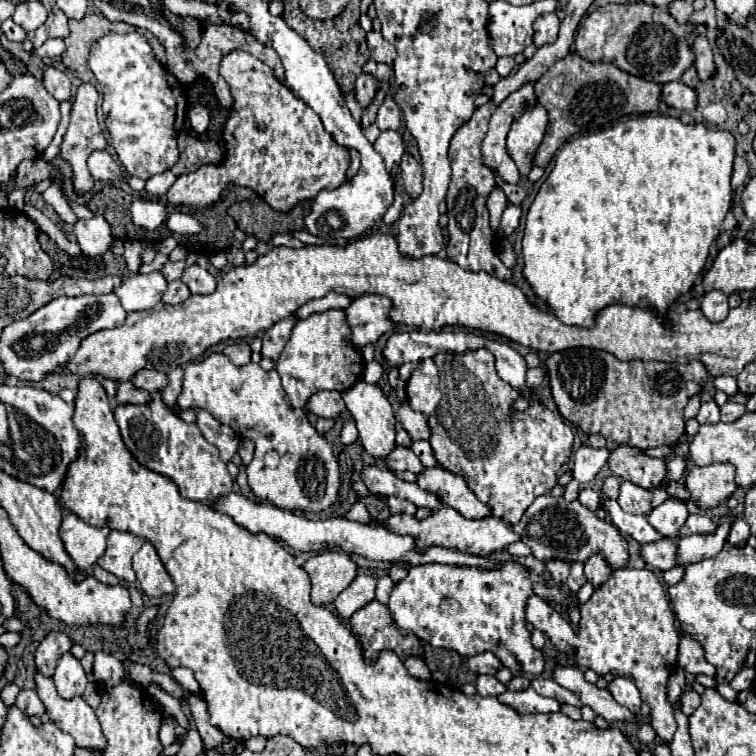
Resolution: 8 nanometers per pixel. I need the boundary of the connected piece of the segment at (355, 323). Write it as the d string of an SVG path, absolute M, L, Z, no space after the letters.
M383 295L357 297L347 309L347 323L351 325L351 341L359 349L367 343L375 343L383 333L393 331L397 325L389 313L393 303Z

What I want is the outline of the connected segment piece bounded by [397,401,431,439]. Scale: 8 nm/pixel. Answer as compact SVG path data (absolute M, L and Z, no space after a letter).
M403 401L403 403L399 405L399 409L397 409L397 419L399 419L399 423L403 425L403 429L411 435L411 439L427 439L427 437L431 435L425 417L423 417L421 413L413 411L407 401Z

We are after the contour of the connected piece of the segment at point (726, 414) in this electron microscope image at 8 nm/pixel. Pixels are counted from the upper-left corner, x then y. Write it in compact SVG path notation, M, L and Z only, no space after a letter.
M727 401L727 403L721 407L721 421L723 421L723 423L733 423L733 421L737 421L745 411L747 411L745 405L739 405L739 403L735 403L735 401Z

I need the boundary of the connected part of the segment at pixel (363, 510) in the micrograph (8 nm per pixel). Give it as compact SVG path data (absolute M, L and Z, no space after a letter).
M355 501L355 503L349 507L349 511L347 511L347 515L345 515L345 517L347 517L347 519L351 519L351 521L359 521L359 523L365 523L365 521L373 519L373 517L369 515L367 507L365 507L361 501Z

